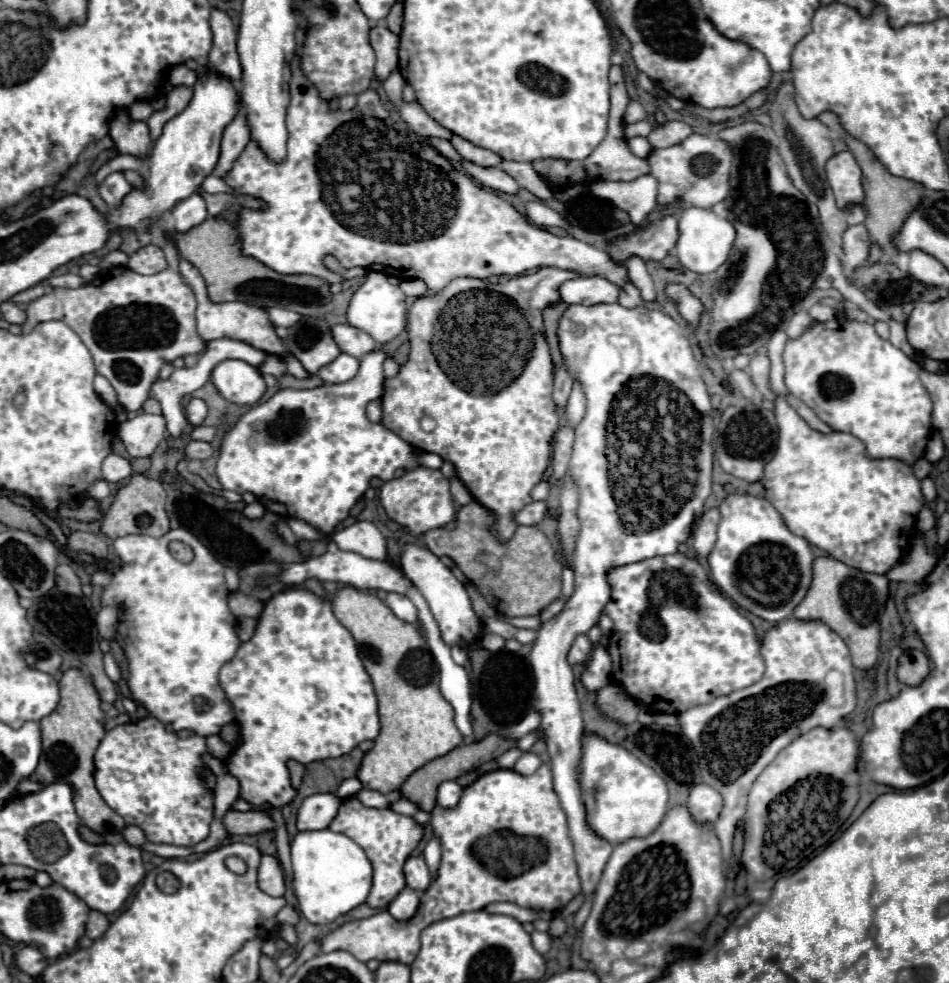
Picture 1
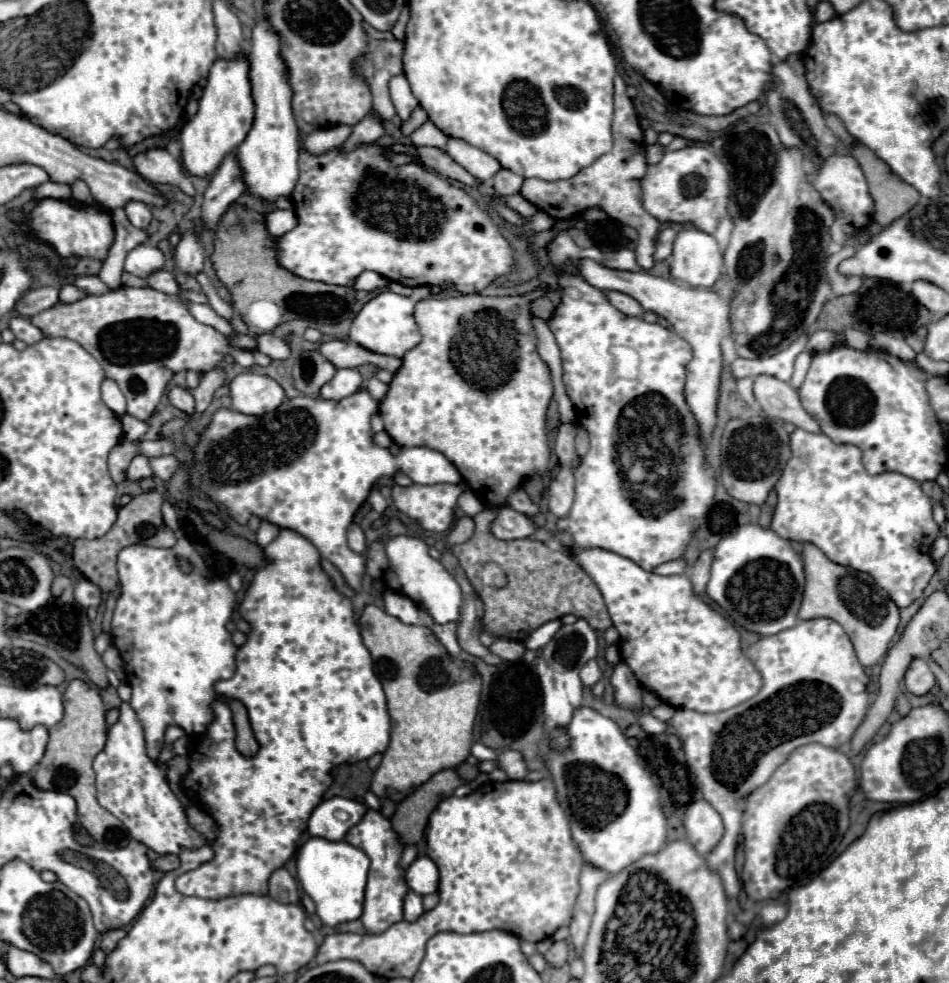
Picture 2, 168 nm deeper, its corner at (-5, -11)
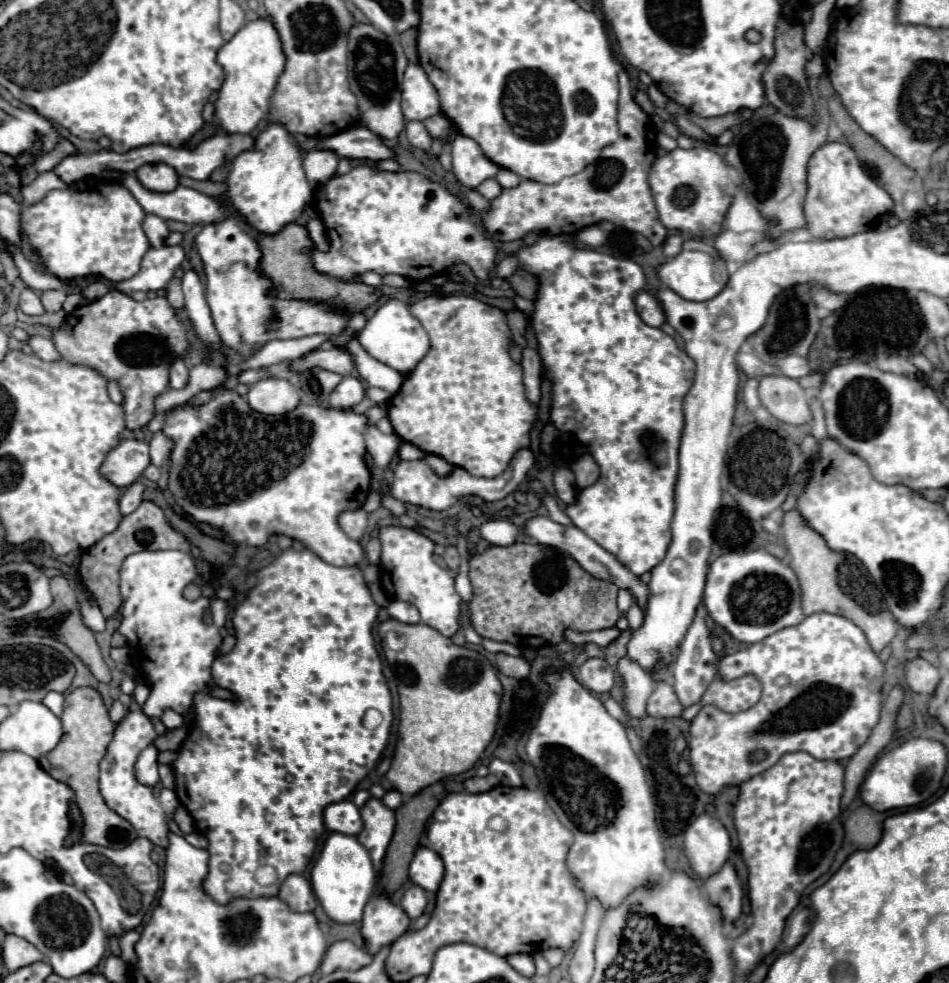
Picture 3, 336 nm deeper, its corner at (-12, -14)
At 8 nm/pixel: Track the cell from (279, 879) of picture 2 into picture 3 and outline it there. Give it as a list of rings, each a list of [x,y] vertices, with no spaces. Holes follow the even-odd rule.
[[[298,873],[288,875],[284,879],[284,883],[280,885],[278,897],[288,905],[290,911],[306,913],[316,909],[316,895],[312,891],[312,885],[304,875],[298,875]]]

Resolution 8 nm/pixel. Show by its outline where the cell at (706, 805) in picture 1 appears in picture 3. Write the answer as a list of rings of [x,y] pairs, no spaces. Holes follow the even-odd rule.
[[[698,815],[686,829],[684,855],[700,879],[716,875],[730,855],[730,835],[724,825],[708,815]]]

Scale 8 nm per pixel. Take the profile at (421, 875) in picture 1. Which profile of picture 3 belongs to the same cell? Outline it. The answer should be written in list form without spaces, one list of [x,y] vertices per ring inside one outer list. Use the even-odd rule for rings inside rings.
[[[418,847],[410,863],[410,881],[426,891],[438,891],[444,875],[442,859],[428,847]]]

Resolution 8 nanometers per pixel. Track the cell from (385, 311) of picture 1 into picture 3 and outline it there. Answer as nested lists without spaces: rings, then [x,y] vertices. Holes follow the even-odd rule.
[[[390,299],[388,303],[384,303],[374,317],[368,319],[366,327],[360,331],[360,343],[362,347],[380,363],[396,369],[398,373],[408,375],[410,371],[414,371],[414,367],[422,361],[422,357],[428,353],[428,335],[424,331],[424,327],[418,323],[418,319],[414,319],[408,311],[408,305],[398,301],[398,299]]]

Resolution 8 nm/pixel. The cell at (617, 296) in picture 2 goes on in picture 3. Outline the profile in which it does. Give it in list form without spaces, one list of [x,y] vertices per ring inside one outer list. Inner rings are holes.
[[[640,291],[636,295],[636,311],[638,311],[640,319],[652,327],[660,327],[666,321],[664,311],[652,291]]]

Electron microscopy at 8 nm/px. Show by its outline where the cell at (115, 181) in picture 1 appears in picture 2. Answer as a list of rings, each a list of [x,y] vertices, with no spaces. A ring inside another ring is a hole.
[[[127,202],[125,204],[125,212],[127,212],[127,218],[133,226],[137,228],[147,228],[149,222],[151,222],[151,210],[147,204],[143,202]]]

